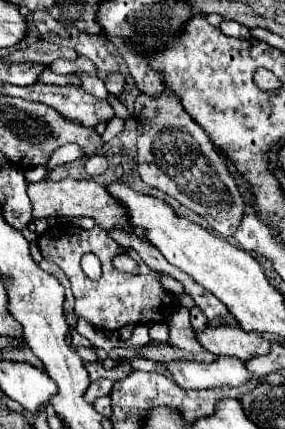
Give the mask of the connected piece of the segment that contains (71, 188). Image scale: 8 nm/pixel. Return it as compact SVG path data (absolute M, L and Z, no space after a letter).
M65 178L65 180L59 180L59 182L53 182L53 180L27 182L27 192L29 192L29 198L33 202L33 220L49 218L49 216L91 216L91 218L95 218L95 222L103 230L111 230L115 226L125 226L125 230L131 230L139 238L143 238L143 234L139 230L135 230L127 224L125 210L121 206L117 206L117 202L109 196L105 186L95 182L93 178L91 180Z

